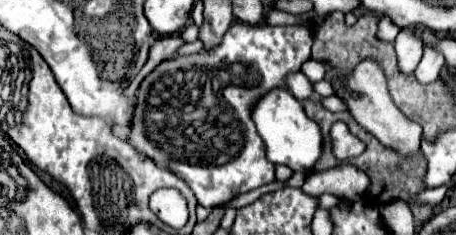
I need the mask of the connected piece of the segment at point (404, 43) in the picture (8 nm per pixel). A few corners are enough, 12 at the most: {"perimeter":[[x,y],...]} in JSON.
{"perimeter":[[413,30],[395,40],[399,70],[413,74],[423,48]]}

